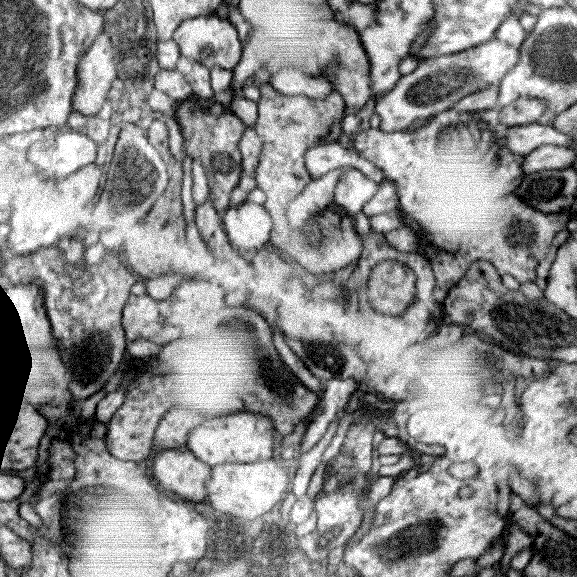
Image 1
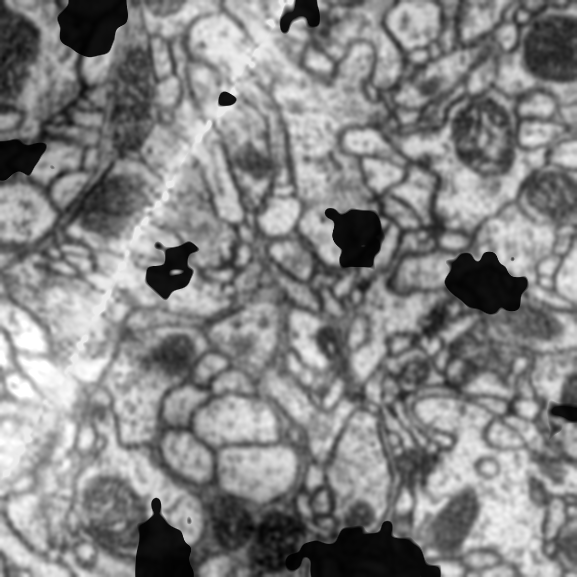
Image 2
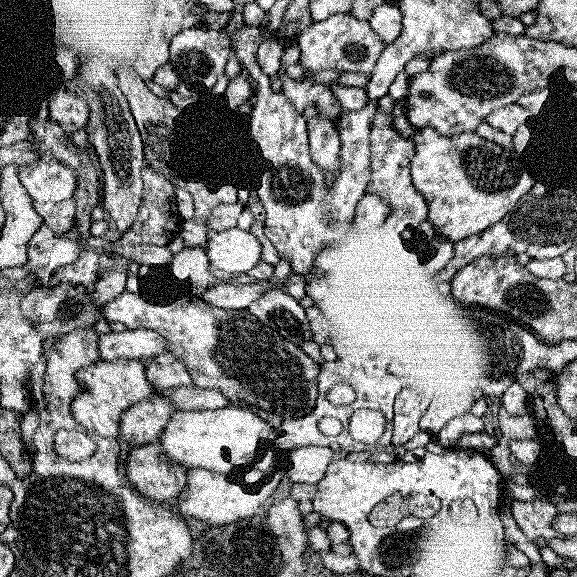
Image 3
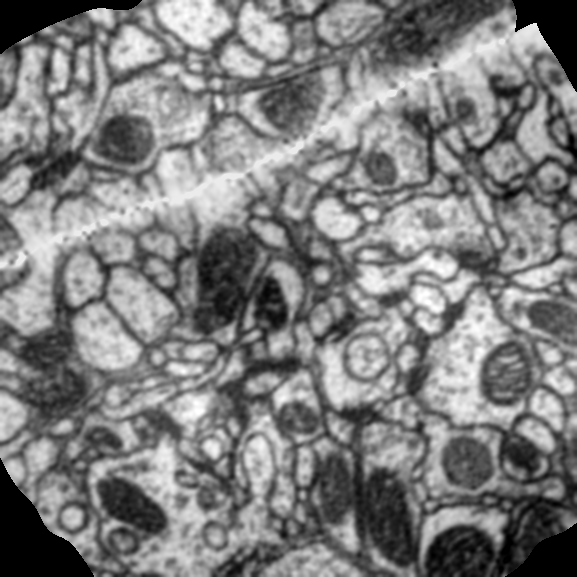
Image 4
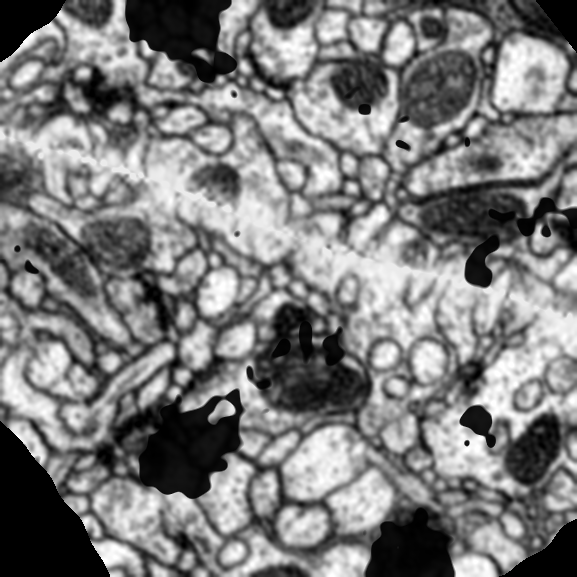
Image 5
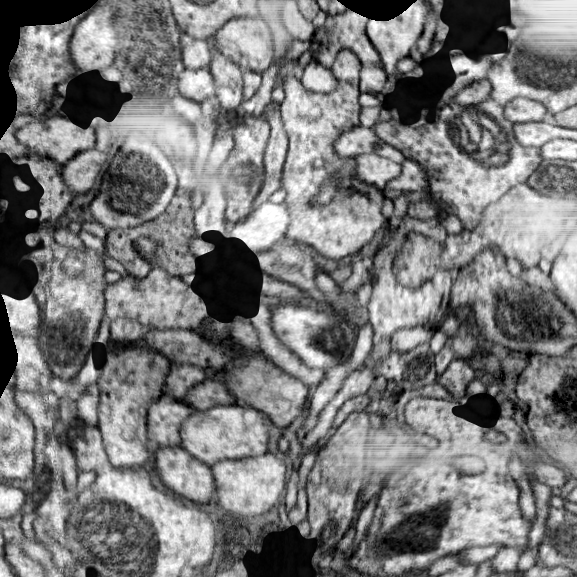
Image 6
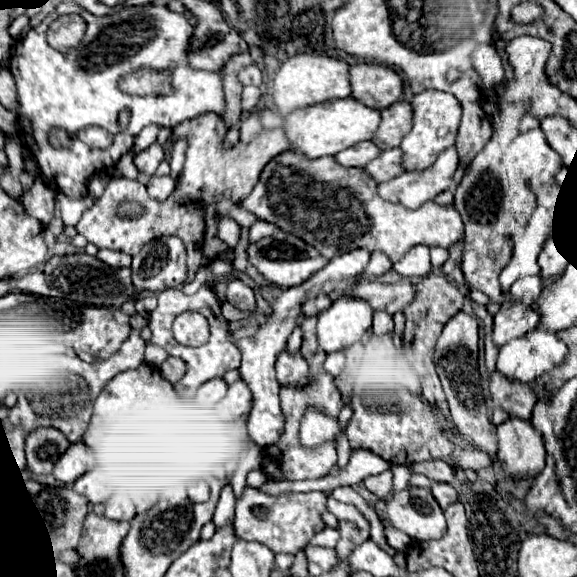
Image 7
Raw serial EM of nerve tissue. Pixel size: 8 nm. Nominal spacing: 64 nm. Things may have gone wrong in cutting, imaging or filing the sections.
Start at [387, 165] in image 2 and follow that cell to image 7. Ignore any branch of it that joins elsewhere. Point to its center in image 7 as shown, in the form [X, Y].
[236, 402]

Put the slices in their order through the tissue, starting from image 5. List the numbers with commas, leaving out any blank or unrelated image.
5, 3, 7, 4, 1, 6, 2

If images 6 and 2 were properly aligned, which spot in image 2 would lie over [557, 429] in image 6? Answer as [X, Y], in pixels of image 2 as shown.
[570, 429]

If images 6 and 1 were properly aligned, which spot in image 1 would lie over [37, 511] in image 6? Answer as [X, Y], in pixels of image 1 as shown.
[34, 493]

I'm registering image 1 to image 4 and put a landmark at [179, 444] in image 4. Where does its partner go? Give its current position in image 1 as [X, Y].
[366, 483]

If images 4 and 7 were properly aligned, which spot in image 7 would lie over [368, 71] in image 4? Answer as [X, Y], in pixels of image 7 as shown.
[467, 455]

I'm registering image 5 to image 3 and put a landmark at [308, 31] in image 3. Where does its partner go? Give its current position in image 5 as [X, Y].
[144, 71]

